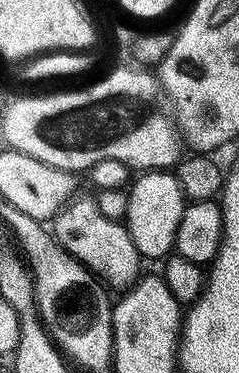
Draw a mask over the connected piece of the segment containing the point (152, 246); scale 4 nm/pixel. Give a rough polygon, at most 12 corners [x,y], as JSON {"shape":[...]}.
{"shape":[[173,171],[128,186],[123,222],[142,258],[174,252],[186,199]]}

